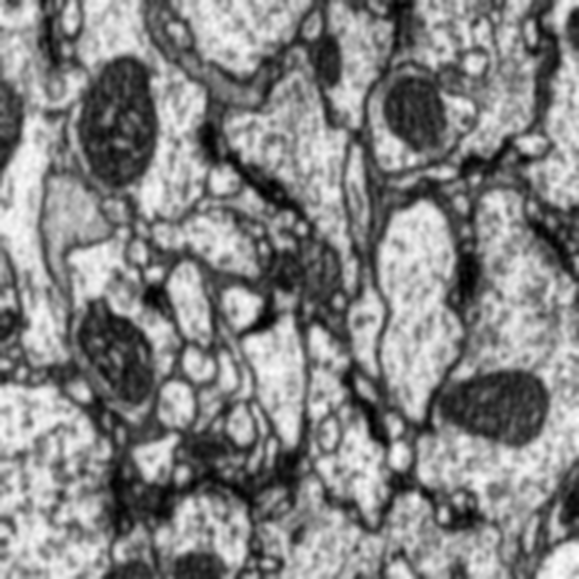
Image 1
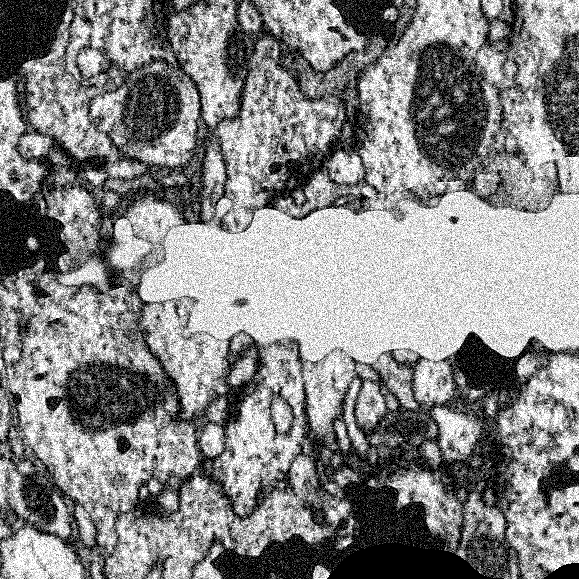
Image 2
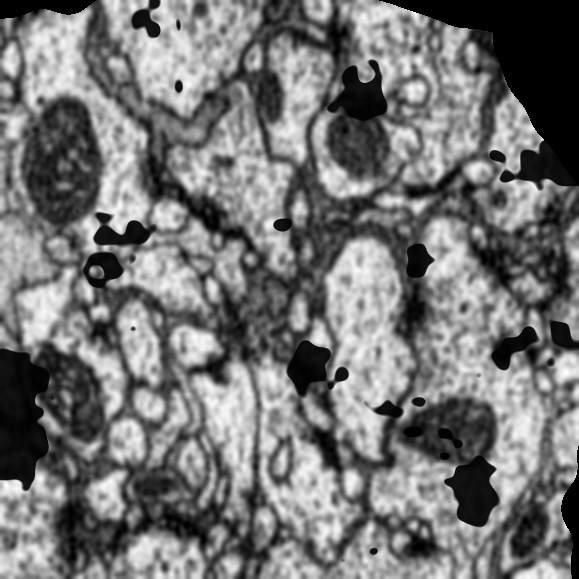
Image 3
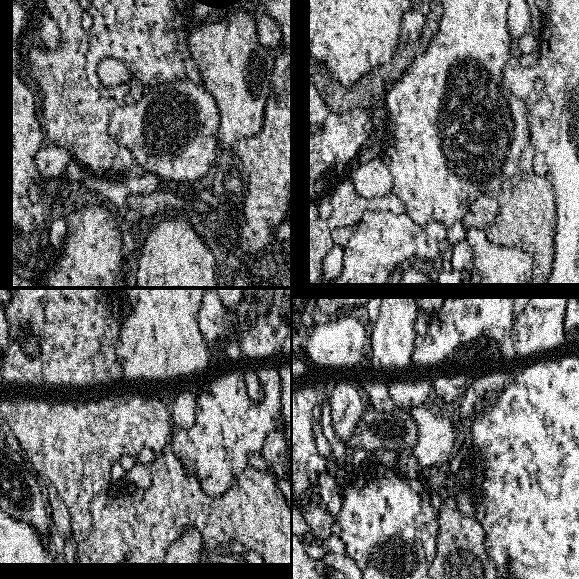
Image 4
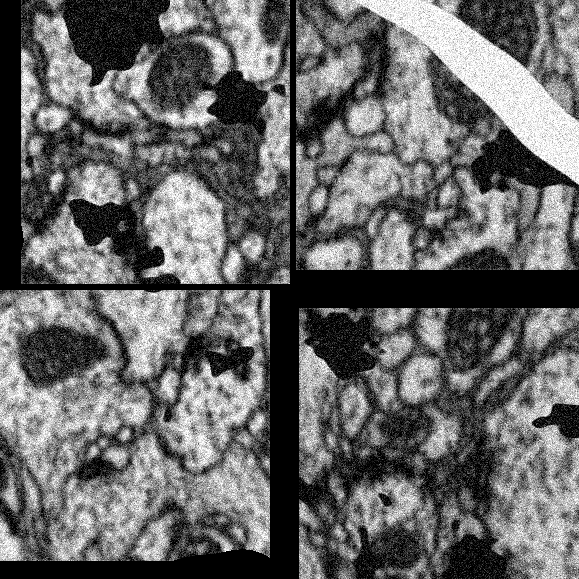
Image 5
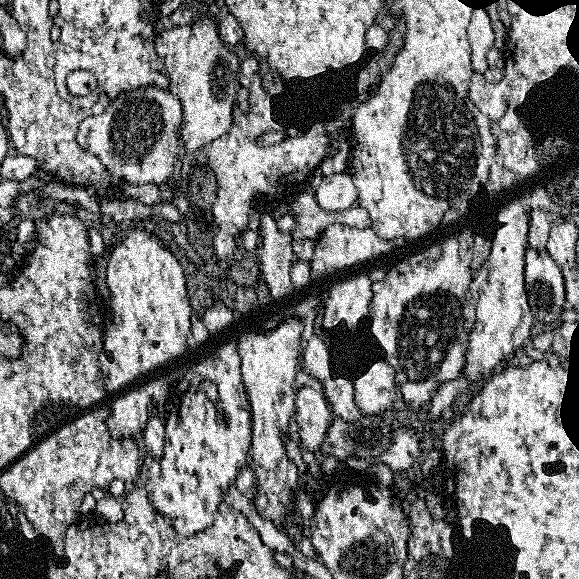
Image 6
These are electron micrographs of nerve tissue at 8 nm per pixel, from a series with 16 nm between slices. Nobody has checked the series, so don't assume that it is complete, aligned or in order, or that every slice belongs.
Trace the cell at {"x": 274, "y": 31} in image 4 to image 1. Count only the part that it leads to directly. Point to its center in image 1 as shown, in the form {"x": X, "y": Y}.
{"x": 312, "y": 25}

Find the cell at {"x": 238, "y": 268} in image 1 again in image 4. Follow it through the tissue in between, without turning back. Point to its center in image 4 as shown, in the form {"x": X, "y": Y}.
{"x": 382, "y": 241}

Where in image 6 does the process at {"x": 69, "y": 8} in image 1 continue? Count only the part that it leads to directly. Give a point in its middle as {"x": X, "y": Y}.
{"x": 480, "y": 32}

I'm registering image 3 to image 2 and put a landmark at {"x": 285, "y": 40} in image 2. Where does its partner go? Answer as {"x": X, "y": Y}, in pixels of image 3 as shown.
{"x": 219, "y": 83}

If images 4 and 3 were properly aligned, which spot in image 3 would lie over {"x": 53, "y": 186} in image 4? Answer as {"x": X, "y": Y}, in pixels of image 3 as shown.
{"x": 480, "y": 194}

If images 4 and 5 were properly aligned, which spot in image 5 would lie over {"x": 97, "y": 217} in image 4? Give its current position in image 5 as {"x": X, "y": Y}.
{"x": 99, "y": 168}

